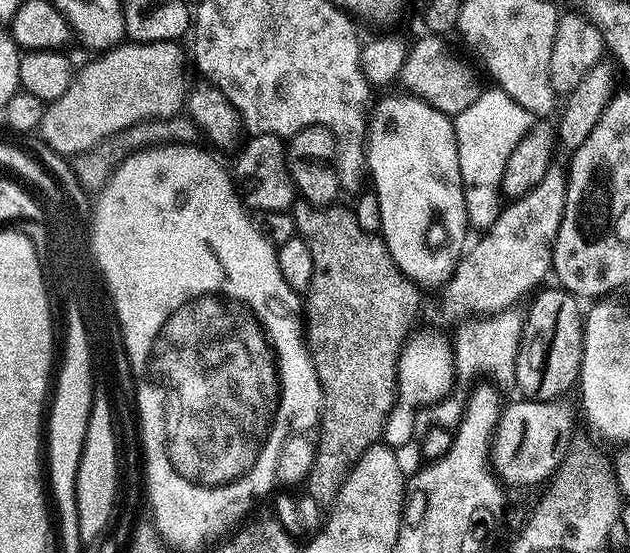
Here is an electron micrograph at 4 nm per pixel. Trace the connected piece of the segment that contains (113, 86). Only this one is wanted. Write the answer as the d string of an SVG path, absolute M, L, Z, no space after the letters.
M130 41L115 45L114 48L105 50L95 61L90 61L86 66L79 68L72 79L72 87L68 87L68 91L64 91L64 95L60 95L60 99L49 102L46 105L46 110L42 116L42 123L40 126L41 140L46 142L48 147L54 149L56 153L63 155L77 155L79 153L86 153L92 147L96 147L102 141L106 141L109 137L115 137L120 131L124 131L133 125L139 125L141 121L157 121L167 117L173 117L183 112L186 104L186 94L188 92L188 80L186 81L186 61L188 65L188 57L182 54L181 44L178 41Z

